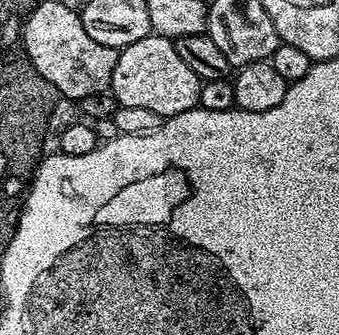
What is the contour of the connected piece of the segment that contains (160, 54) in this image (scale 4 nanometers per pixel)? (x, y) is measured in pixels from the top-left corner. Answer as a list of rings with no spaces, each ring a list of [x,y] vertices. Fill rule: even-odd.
[[[150,34],[118,51],[111,93],[120,106],[140,106],[168,118],[198,107],[202,83],[195,70],[190,70],[187,62],[179,58],[179,50],[175,50],[168,36]]]

